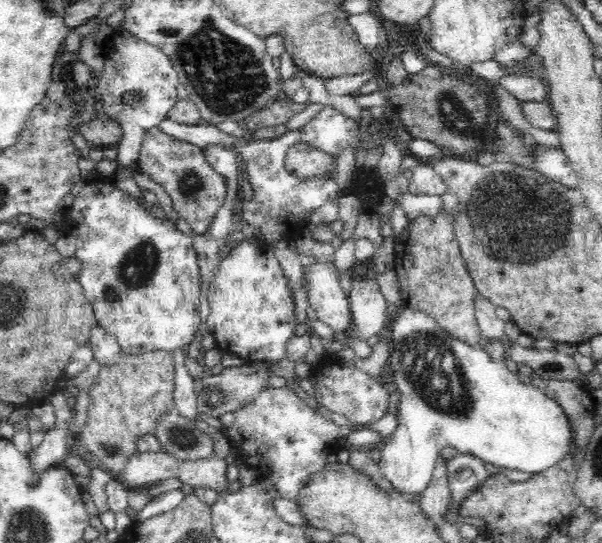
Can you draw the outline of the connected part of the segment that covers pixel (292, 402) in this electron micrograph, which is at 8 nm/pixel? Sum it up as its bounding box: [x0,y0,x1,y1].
[221,387,353,502]

